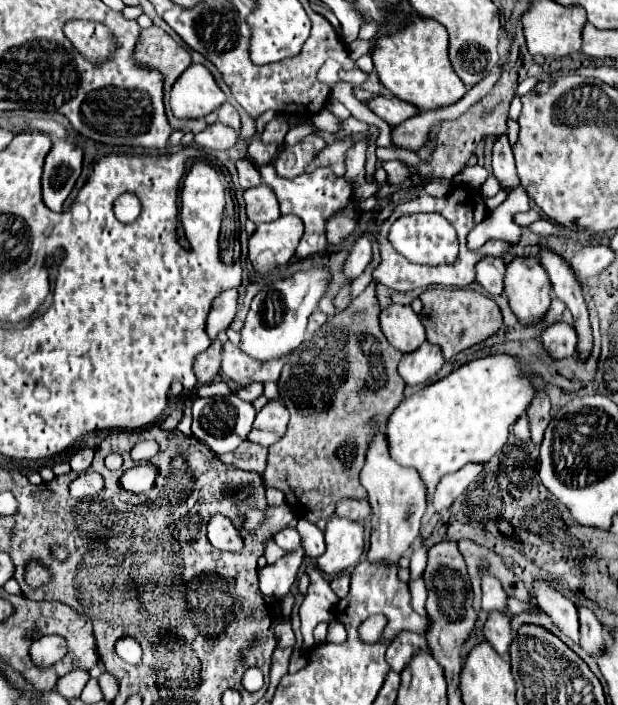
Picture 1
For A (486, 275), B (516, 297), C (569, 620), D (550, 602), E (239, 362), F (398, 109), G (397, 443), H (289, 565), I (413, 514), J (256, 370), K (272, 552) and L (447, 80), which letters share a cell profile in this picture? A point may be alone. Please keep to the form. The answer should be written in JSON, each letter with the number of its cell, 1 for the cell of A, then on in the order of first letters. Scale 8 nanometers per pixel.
{"A":1,"B":2,"C":3,"D":3,"E":4,"F":5,"G":6,"H":7,"I":8,"J":4,"K":9,"L":10}

